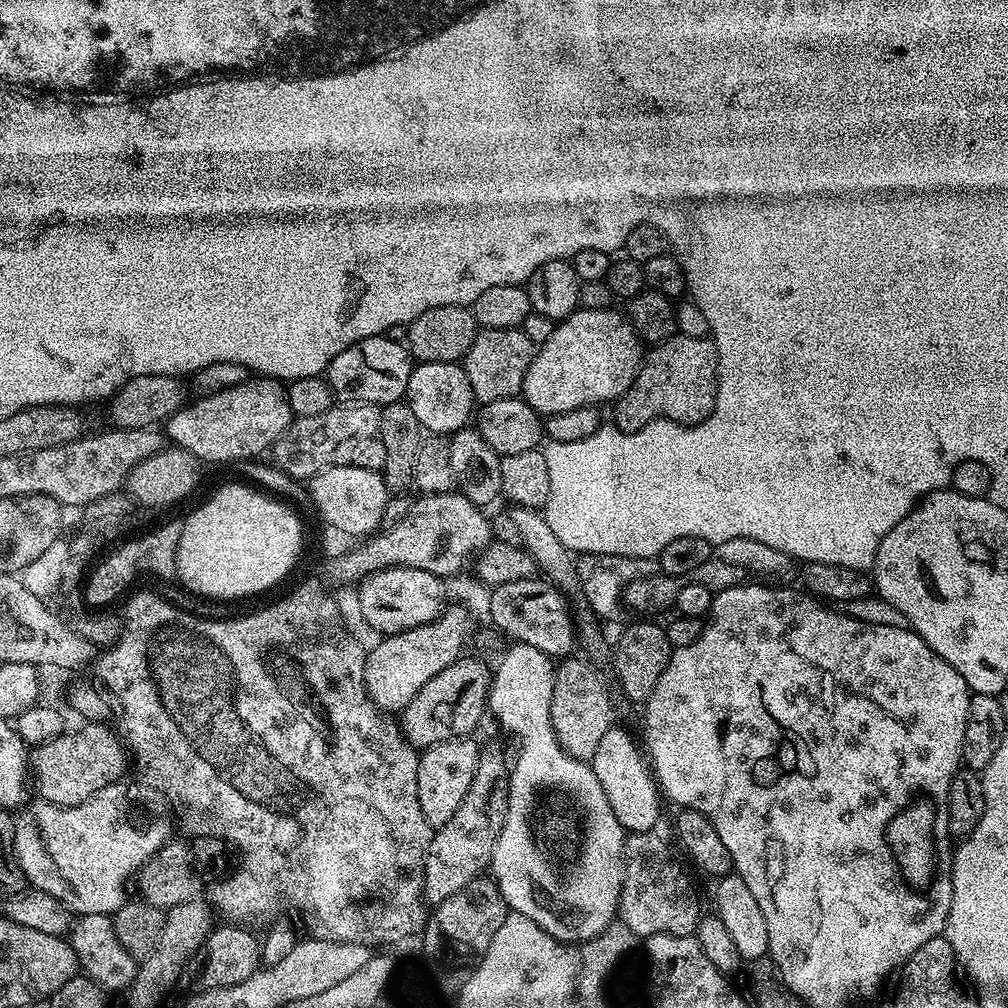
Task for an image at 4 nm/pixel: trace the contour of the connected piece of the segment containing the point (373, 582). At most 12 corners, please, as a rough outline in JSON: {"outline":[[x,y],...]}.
{"outline":[[413,568],[363,577],[360,612],[384,636],[435,620],[441,577]]}

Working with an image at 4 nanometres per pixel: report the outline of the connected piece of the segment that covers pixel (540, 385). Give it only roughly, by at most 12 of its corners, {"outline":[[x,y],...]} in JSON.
{"outline":[[579,307],[535,349],[522,398],[547,418],[630,390],[627,315]]}

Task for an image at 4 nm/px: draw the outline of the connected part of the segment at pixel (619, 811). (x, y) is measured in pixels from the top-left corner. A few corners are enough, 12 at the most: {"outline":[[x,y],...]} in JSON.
{"outline":[[613,726],[590,763],[625,833],[653,831],[662,793],[637,737]]}

